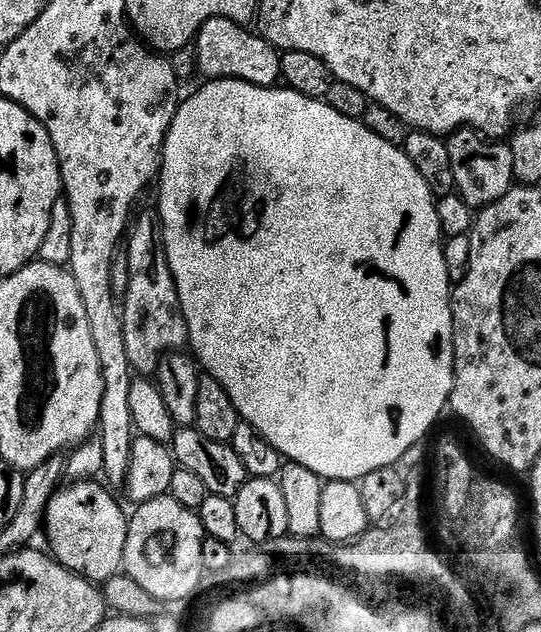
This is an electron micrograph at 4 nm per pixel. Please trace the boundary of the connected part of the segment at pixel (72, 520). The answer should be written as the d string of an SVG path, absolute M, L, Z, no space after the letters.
M71 482L52 493L45 515L45 536L47 532L47 540L51 543L50 555L54 556L59 564L65 566L70 572L84 576L92 582L106 582L124 571L123 559L125 558L129 516L128 513L123 513L122 506L110 494L112 495L99 482Z

